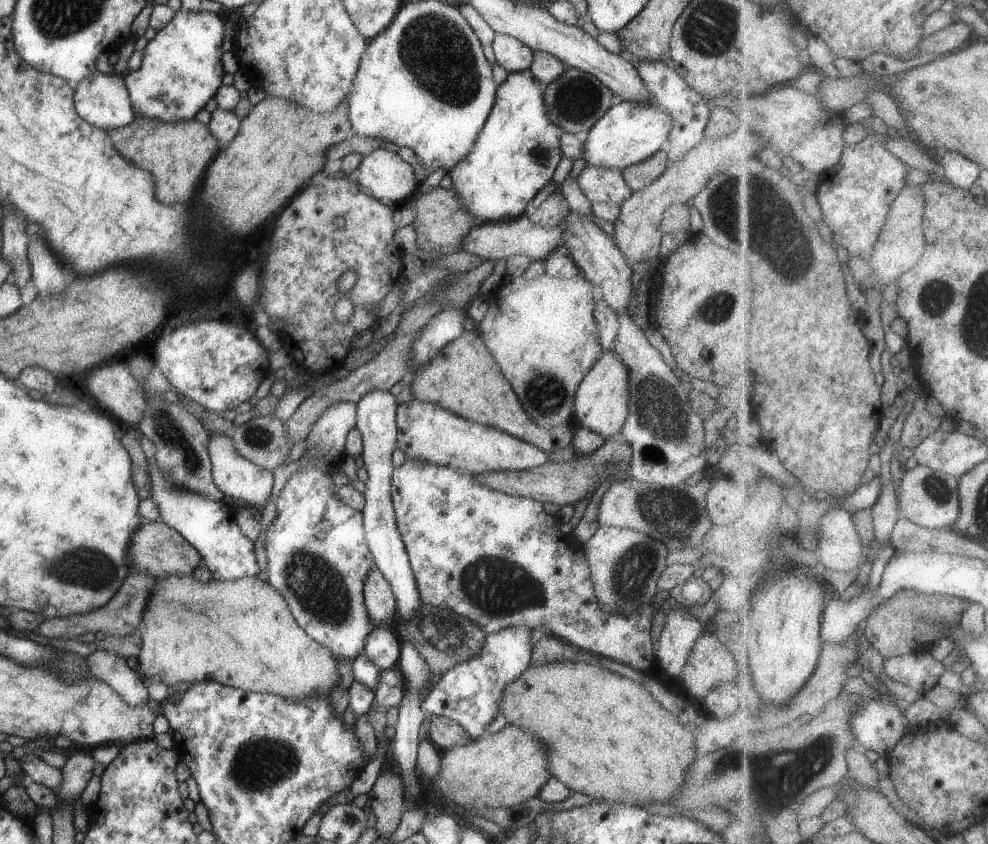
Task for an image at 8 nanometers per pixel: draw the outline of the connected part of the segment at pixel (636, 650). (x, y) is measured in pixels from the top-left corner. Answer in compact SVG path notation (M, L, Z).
M408 458L404 464L395 467L393 477L391 478L391 485L391 497L399 531L401 532L402 540L409 556L416 588L422 603L453 610L456 614L479 626L486 635L508 627L530 627L533 629L535 626L544 625L547 634L554 635L563 642L569 642L574 646L578 646L581 652L592 652L592 654L616 660L616 662L626 664L639 671L648 670L652 666L655 655L652 653L654 644L652 644L652 638L650 637L650 628L652 626L652 617L654 616L654 612L656 612L654 600L650 603L642 604L639 609L632 611L629 615L607 613L600 609L590 565L581 544L576 539L573 539L571 536L565 536L560 531L562 524L560 518L547 514L541 502L530 497L515 497L499 493L480 486L475 481L474 475L467 475L456 469L431 465L430 463L426 464L425 462Z

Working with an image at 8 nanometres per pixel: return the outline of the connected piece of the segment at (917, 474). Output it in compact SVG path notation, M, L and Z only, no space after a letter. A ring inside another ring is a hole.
M928 465L906 468L901 482L901 516L916 524L933 529L955 527L961 520L961 480L954 475L938 472Z

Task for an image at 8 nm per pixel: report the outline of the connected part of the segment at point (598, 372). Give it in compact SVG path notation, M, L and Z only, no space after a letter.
M608 349L592 365L575 392L573 415L582 426L604 435L605 440L621 432L629 411L629 376L624 361Z

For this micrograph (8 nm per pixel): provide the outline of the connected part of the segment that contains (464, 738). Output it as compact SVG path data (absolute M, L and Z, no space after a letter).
M436 715L432 718L432 725L427 738L440 752L474 742L468 733L465 734L465 728L459 722Z

